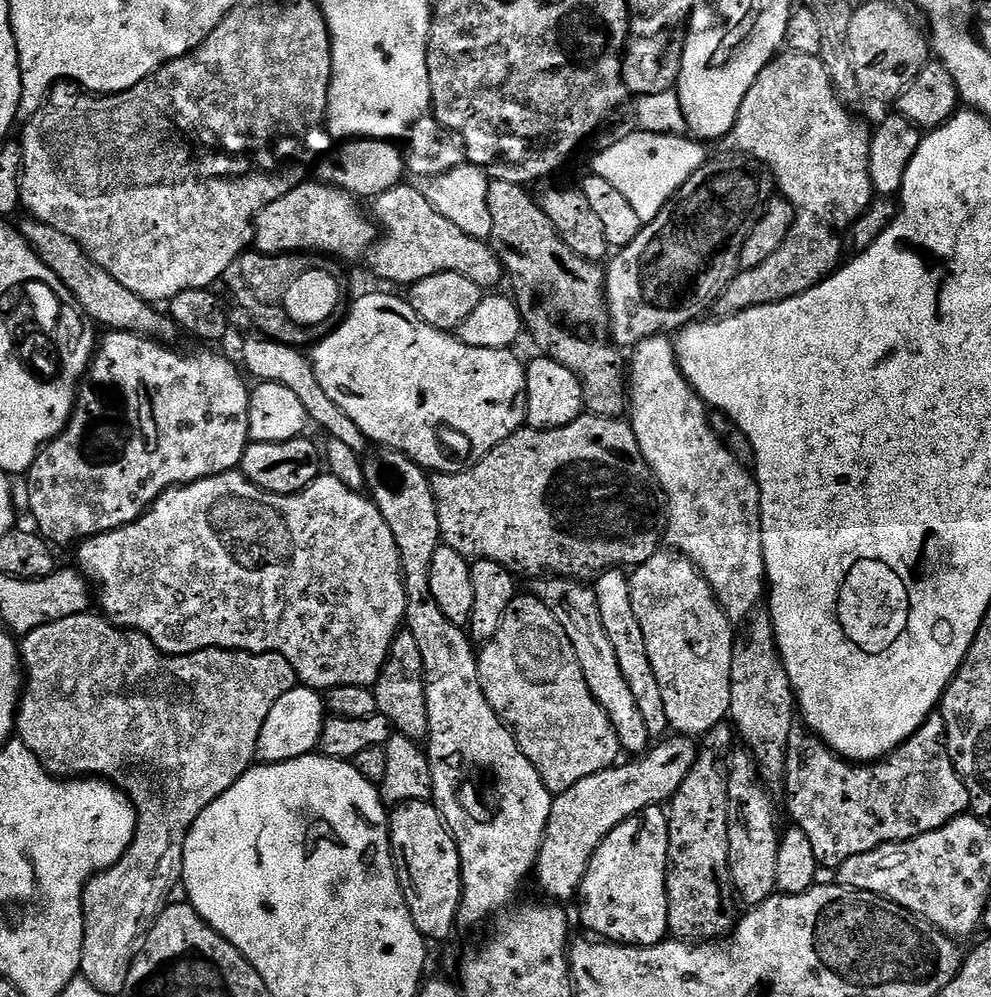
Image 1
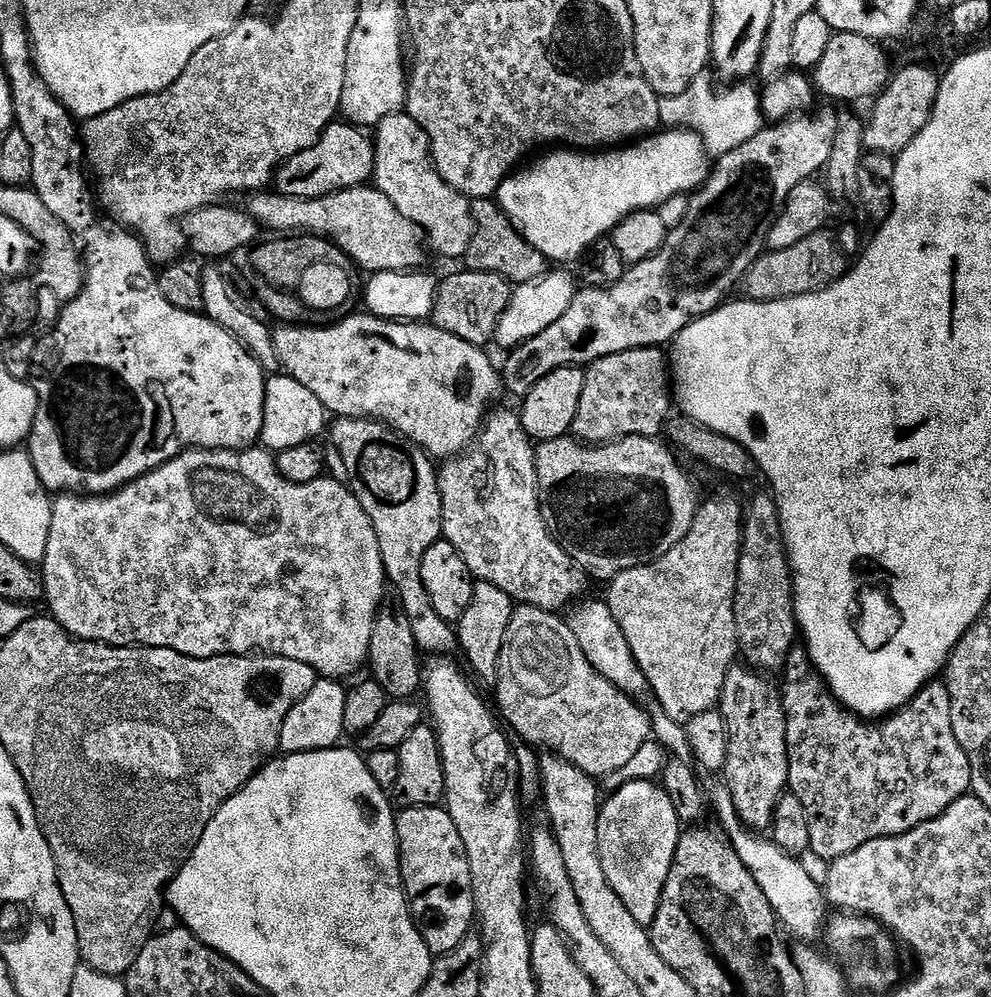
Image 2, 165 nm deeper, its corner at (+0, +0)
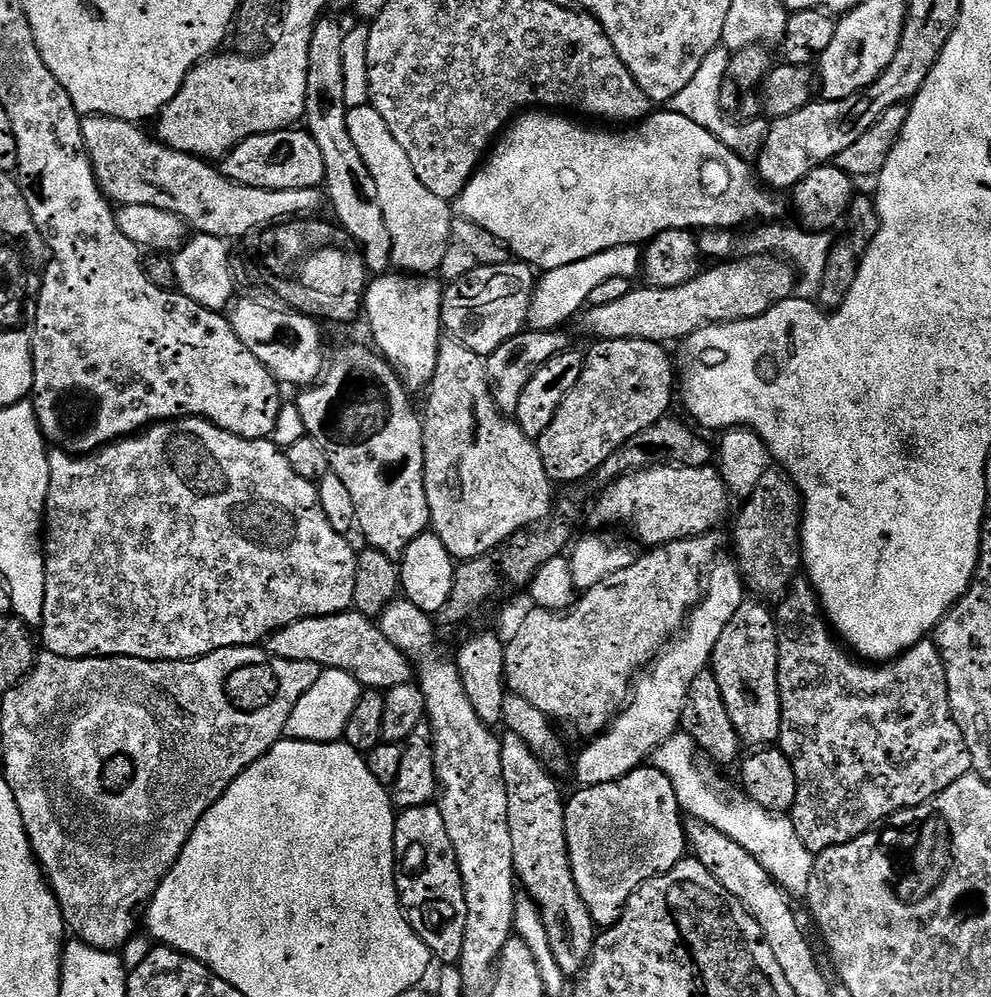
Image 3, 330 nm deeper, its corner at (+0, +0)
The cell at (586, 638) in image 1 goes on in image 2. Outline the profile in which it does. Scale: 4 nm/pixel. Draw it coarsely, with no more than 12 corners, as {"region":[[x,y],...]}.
{"region":[[513,409],[439,469],[468,571],[560,614],[586,577],[542,518]]}

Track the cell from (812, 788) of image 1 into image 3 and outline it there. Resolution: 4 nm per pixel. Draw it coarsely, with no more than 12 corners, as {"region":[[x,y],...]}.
{"region":[[775,605],[778,747],[814,854],[972,772],[931,639],[873,666]]}

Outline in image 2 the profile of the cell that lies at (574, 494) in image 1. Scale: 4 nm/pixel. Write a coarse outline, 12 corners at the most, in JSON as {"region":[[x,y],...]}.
{"region":[[663,439],[534,449],[542,518],[611,582],[686,538]]}

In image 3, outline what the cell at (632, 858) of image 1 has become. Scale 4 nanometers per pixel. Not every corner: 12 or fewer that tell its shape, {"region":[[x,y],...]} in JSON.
{"region":[[651,766],[564,806],[597,929],[685,859],[686,820]]}

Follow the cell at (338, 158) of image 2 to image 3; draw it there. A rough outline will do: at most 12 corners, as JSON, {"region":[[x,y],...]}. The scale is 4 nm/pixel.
{"region":[[306,130],[238,141],[220,173],[242,186],[320,188],[324,163]]}

